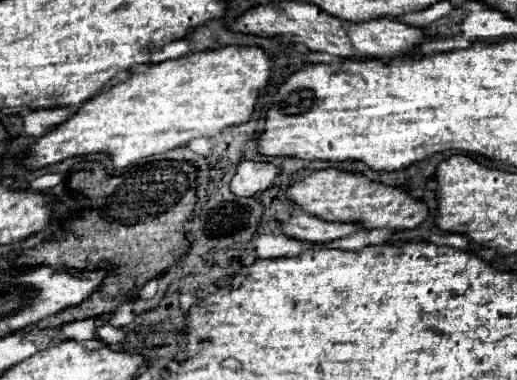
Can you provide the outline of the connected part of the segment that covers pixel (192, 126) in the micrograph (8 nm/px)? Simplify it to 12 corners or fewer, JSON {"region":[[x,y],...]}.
{"region":[[188,53],[92,97],[40,137],[38,169],[114,169],[250,121],[274,57]]}

